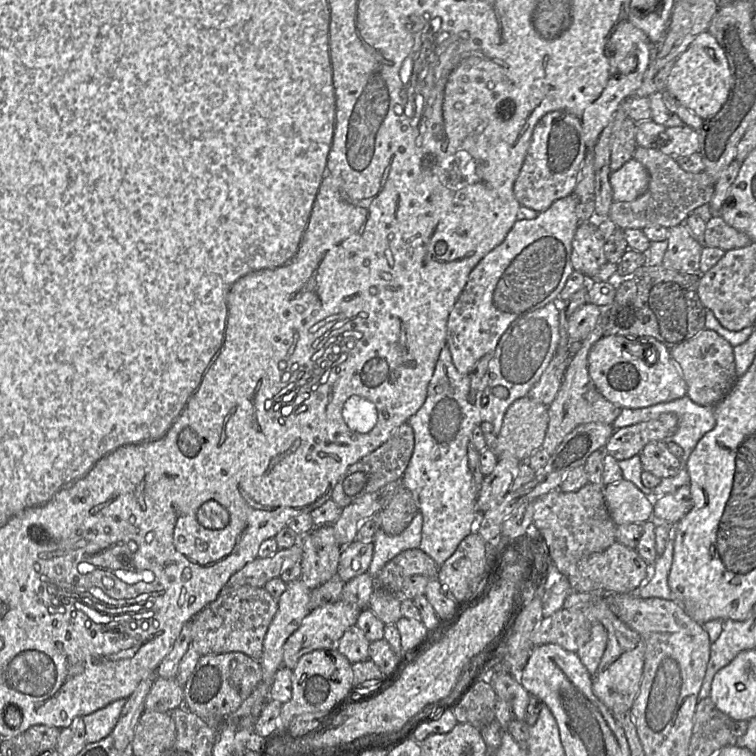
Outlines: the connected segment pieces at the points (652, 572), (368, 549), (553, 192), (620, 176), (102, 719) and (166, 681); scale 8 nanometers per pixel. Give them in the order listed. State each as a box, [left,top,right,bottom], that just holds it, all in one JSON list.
[[631,540,674,600],[337,541,373,583],[513,110,586,213],[610,160,649,202],[83,699,127,743],[145,676,184,713]]

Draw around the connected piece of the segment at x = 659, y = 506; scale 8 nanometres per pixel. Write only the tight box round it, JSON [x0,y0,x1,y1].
[650,485,693,527]

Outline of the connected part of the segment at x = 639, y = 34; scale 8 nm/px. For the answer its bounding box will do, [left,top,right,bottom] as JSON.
[606,19,653,74]

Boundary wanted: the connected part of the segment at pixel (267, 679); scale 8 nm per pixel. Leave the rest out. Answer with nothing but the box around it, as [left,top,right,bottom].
[259,579,312,685]

